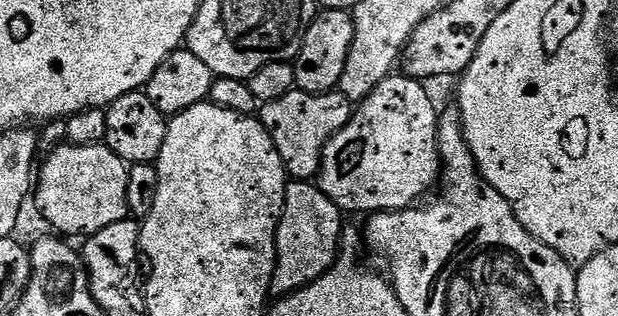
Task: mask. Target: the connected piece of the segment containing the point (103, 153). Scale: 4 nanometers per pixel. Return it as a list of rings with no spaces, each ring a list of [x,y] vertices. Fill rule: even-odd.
[[[62,144],[54,146],[48,151],[49,155],[44,158],[39,166],[39,173],[35,178],[35,198],[37,194],[37,210],[54,226],[56,233],[61,236],[69,236],[65,234],[81,234],[80,236],[88,236],[99,232],[103,228],[107,228],[107,224],[115,224],[116,222],[126,221],[130,217],[127,208],[127,176],[129,175],[129,166],[119,156],[115,156],[115,152],[111,152],[108,146],[102,144],[99,146],[75,146],[72,144]]]

